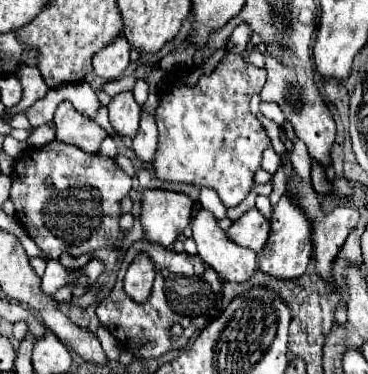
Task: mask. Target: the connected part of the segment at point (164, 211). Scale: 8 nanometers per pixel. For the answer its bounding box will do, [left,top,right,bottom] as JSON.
[140,190,192,248]

